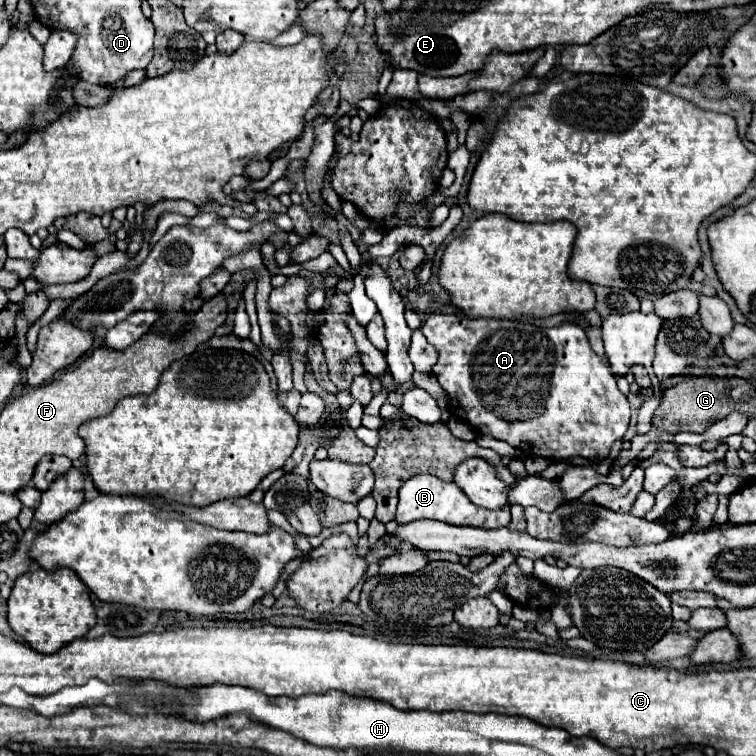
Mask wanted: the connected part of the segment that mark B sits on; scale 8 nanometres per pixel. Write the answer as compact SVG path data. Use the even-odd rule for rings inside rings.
M416 475L400 487L400 503L396 511L396 521L410 523L418 519L436 519L450 525L470 525L470 527L482 527L482 529L500 529L510 523L510 505L504 505L496 511L484 509L484 507L474 505L464 495L464 491L456 487L456 483L442 481L434 475Z

